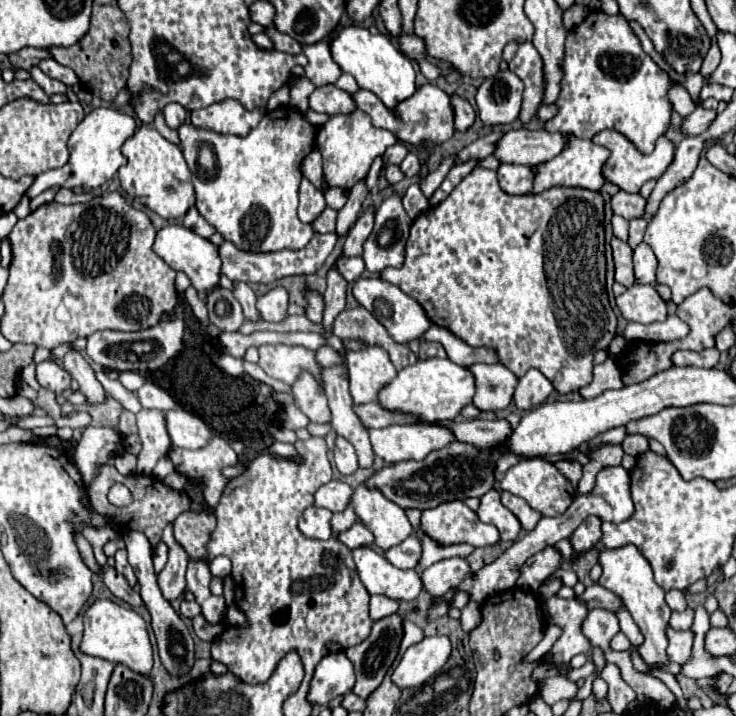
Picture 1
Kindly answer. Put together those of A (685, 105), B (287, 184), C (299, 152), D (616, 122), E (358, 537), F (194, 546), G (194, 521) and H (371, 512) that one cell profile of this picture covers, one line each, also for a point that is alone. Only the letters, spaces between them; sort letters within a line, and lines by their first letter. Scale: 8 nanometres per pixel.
A
B C
D
E
F G
H

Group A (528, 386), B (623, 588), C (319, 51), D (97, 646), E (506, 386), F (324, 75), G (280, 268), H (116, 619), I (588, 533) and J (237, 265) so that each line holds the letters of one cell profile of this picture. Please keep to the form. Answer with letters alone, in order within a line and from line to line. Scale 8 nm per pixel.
A
B
C F
D H
E
G J
I

